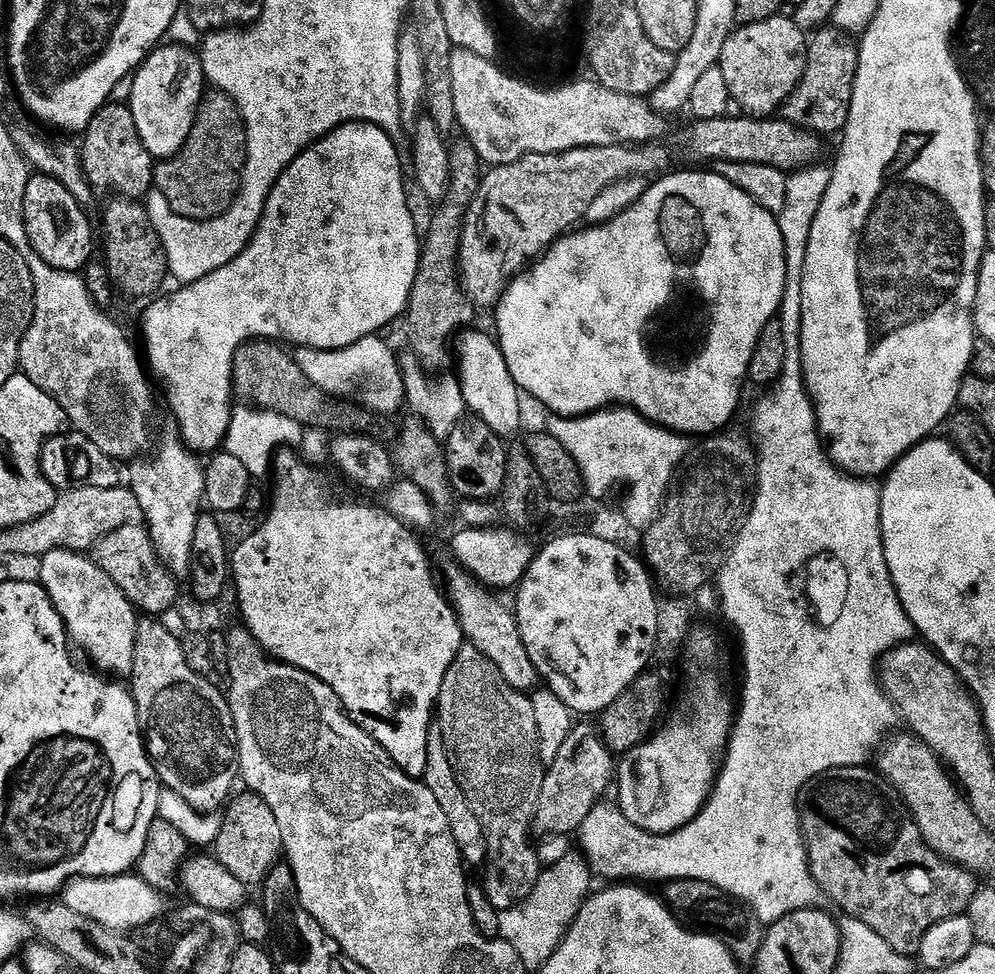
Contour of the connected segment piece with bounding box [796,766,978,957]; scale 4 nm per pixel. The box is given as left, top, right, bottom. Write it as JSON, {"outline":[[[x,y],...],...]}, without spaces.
{"outline":[[[831,768],[806,782],[800,791],[796,808],[800,812],[800,835],[808,852],[808,869],[821,893],[827,899],[829,896],[844,911],[845,917],[866,922],[866,926],[879,934],[882,942],[890,942],[898,954],[915,957],[930,926],[967,913],[978,880],[971,872],[951,864],[928,848],[888,781],[869,768]]]}

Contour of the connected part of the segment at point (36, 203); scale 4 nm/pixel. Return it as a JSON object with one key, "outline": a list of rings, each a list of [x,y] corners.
{"outline":[[[39,174],[33,175],[29,179],[26,186],[26,198],[24,199],[24,225],[28,231],[32,249],[44,259],[45,263],[63,272],[79,273],[88,268],[93,259],[91,257],[92,224],[88,221],[88,215],[86,209],[76,201],[74,194],[70,194],[70,190],[66,190],[66,186],[62,186],[62,182]]]}

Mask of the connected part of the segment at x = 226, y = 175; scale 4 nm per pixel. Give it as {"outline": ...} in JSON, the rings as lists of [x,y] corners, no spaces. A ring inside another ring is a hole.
{"outline":[[[205,91],[204,98],[200,101],[200,109],[196,112],[196,121],[182,150],[168,160],[161,160],[155,165],[155,191],[160,192],[166,198],[166,202],[170,202],[170,206],[182,218],[213,220],[226,211],[240,193],[240,179],[244,173],[247,157],[248,139],[238,106],[225,92]]]}

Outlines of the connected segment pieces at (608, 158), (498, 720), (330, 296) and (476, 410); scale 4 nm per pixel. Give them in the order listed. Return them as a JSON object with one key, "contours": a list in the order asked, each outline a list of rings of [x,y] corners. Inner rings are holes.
{"contours":[[[[664,142],[651,144],[615,144],[575,148],[558,154],[528,154],[513,164],[497,164],[483,173],[476,197],[470,202],[464,216],[464,229],[460,235],[460,286],[465,296],[477,309],[495,309],[509,284],[542,256],[561,236],[573,231],[587,217],[590,202],[602,194],[602,190],[620,180],[656,178],[673,167],[672,152]]],[[[465,643],[458,650],[450,670],[446,670],[446,678],[442,682],[438,701],[438,727],[444,739],[446,754],[450,758],[450,766],[454,766],[458,786],[462,786],[466,802],[470,802],[470,810],[478,814],[484,841],[488,843],[490,863],[487,865],[488,873],[482,881],[484,893],[499,912],[505,912],[531,894],[542,871],[541,865],[537,863],[538,852],[534,840],[532,844],[532,838],[534,839],[533,820],[539,794],[542,792],[546,765],[539,756],[534,706],[525,693],[514,690],[514,686],[510,686],[510,682],[498,674],[498,666],[494,666],[494,662],[490,662],[482,650]]],[[[353,122],[342,124],[328,136],[316,141],[307,148],[278,178],[272,187],[270,198],[266,202],[266,210],[256,227],[256,233],[251,242],[226,266],[206,274],[193,284],[177,287],[177,292],[169,300],[156,298],[144,312],[144,344],[148,347],[146,362],[154,362],[150,370],[158,370],[155,379],[164,383],[164,392],[168,395],[168,404],[176,415],[178,435],[193,452],[197,454],[212,454],[223,445],[228,436],[228,427],[234,411],[234,393],[232,390],[232,363],[234,354],[242,344],[249,340],[261,339],[273,342],[287,342],[292,346],[318,348],[322,352],[335,353],[338,348],[345,348],[367,336],[377,335],[391,320],[405,315],[408,299],[414,286],[414,278],[420,269],[420,249],[422,247],[421,233],[416,233],[416,220],[412,217],[412,208],[408,205],[408,192],[404,189],[404,172],[400,169],[400,156],[396,153],[397,141],[384,132],[377,124]]],[[[461,331],[454,344],[458,368],[460,364],[458,381],[467,404],[467,411],[486,422],[486,426],[490,426],[494,434],[501,438],[509,438],[508,436],[514,435],[520,428],[521,390],[510,374],[510,366],[506,366],[506,358],[499,343],[491,335],[488,337],[484,332],[472,331]]]]}

